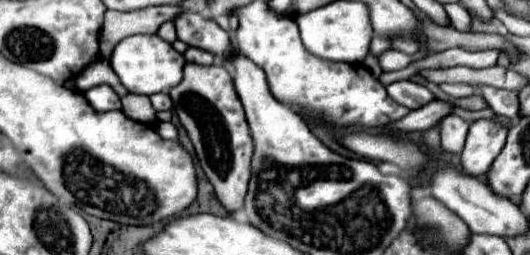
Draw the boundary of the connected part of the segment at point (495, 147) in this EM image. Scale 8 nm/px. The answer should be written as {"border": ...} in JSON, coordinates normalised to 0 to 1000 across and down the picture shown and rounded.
{"border":[[[902,467],[887,482],[879,569],[872,584],[868,631],[883,686],[913,686],[928,631],[940,616],[955,561],[958,498],[932,467]]]}

